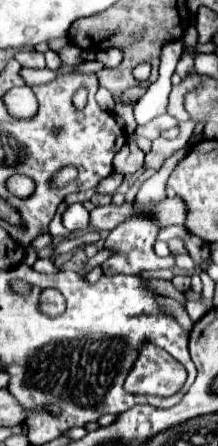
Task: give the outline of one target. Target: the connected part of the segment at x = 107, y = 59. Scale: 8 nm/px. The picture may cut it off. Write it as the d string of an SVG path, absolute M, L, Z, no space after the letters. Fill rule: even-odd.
M117 48L103 49L97 53L97 61L101 61L105 67L117 67L123 61L123 51Z

